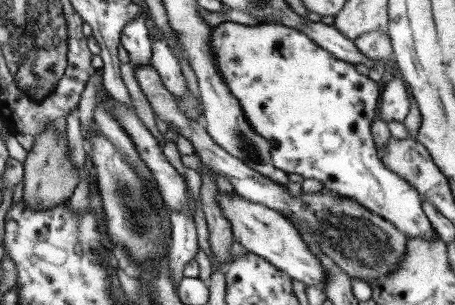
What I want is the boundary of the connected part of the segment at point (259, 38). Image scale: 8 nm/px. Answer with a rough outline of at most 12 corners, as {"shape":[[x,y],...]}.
{"shape":[[281,24],[213,27],[272,164],[432,239],[380,87]]}

